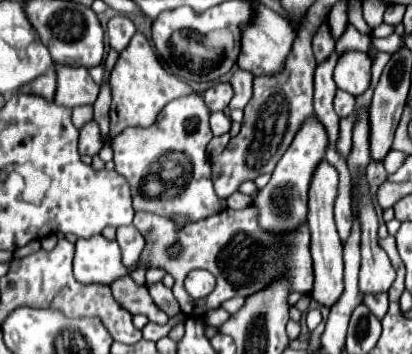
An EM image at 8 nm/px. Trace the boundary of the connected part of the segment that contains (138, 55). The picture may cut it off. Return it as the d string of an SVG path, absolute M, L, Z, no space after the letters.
M135 32L129 46L119 54L117 64L111 70L111 90L113 90L113 102L109 112L111 116L109 138L117 136L129 126L137 126L137 128L151 126L165 104L169 104L175 98L193 94L193 88L185 80L179 80L177 76L169 74L161 66L153 46L141 32Z

